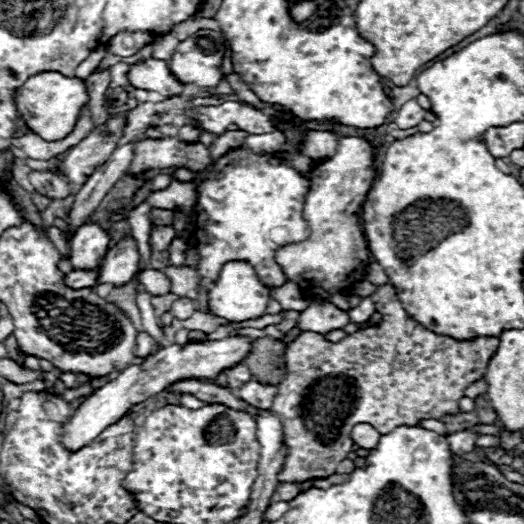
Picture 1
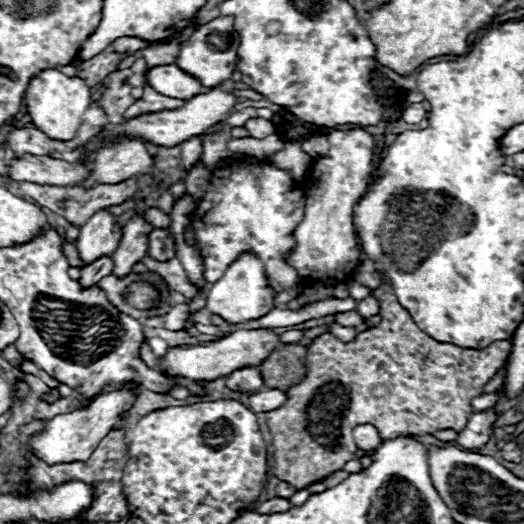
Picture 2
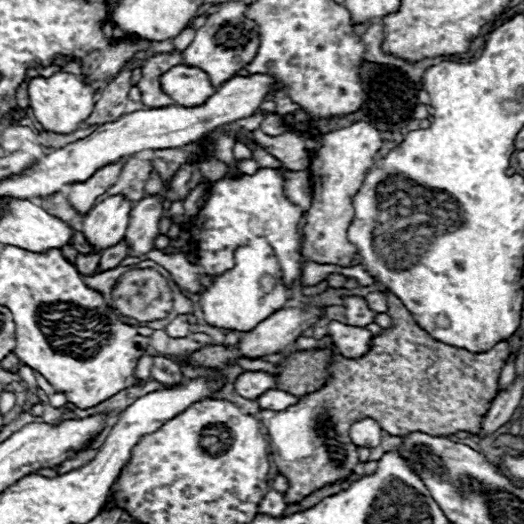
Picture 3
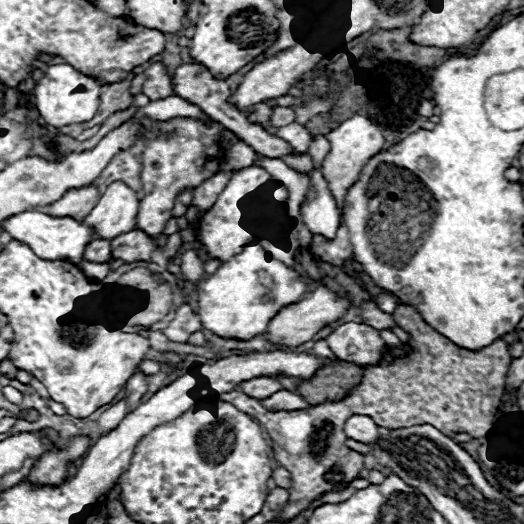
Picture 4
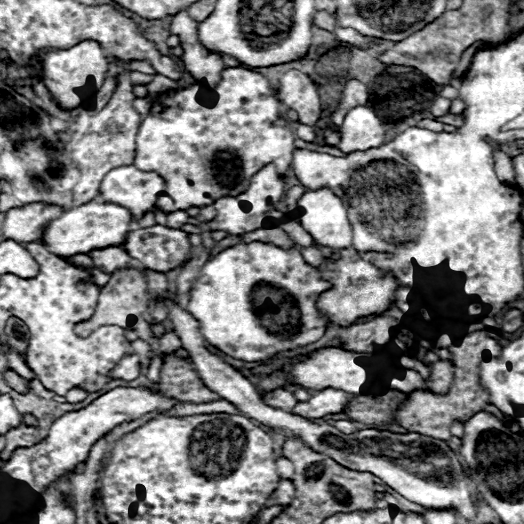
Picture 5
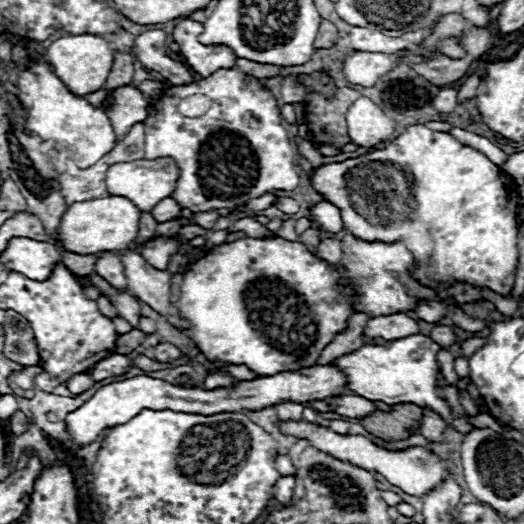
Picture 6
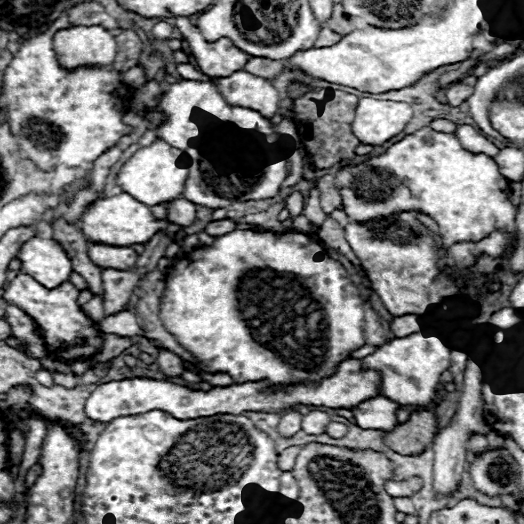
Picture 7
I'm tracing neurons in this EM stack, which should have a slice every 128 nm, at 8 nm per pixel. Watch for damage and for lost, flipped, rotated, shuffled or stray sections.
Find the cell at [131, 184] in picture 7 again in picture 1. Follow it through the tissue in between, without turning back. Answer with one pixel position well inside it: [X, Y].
[89, 245]

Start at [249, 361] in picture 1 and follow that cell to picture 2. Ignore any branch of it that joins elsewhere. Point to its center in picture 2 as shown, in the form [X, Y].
[285, 367]

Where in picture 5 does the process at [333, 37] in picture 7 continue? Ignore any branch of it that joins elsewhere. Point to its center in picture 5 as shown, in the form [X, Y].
[324, 19]

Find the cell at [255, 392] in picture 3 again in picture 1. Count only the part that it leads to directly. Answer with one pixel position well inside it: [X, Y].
[235, 377]

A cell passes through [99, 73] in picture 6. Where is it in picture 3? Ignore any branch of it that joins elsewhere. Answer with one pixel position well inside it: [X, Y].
[60, 103]

